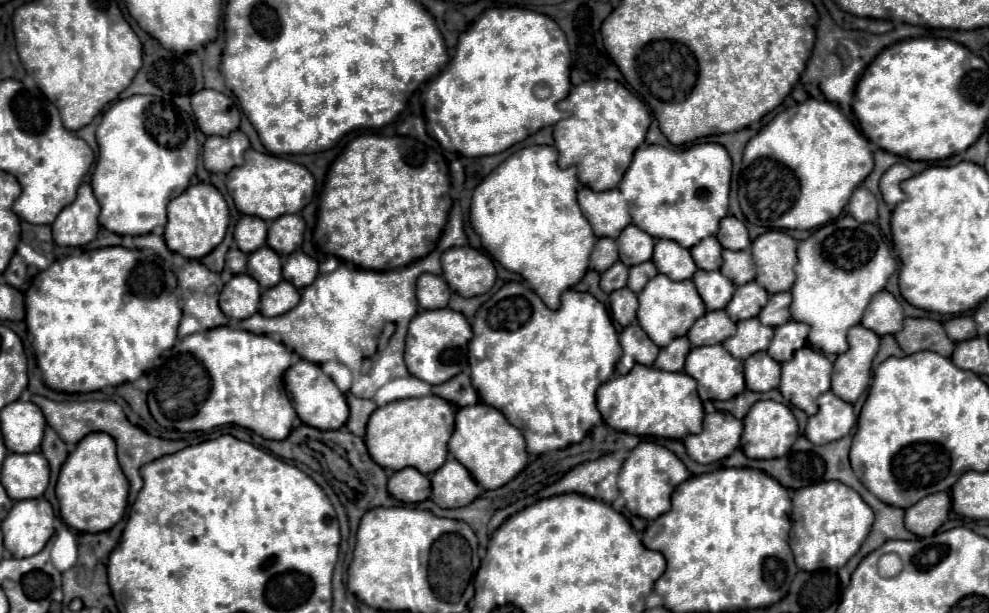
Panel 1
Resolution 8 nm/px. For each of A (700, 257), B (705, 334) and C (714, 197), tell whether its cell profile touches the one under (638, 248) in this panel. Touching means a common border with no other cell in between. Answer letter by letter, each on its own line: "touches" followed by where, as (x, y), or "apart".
A: apart
B: apart
C: touches (643, 231)

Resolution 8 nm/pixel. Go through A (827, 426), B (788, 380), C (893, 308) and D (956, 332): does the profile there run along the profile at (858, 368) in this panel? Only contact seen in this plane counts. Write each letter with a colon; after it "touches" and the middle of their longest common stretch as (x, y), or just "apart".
A: touches (840, 397)
B: touches (830, 375)
C: touches (870, 329)
D: apart

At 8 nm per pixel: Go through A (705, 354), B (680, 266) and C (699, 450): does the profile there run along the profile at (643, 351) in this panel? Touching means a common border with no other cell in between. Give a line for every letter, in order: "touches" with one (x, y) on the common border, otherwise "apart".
A: apart
B: apart
C: apart

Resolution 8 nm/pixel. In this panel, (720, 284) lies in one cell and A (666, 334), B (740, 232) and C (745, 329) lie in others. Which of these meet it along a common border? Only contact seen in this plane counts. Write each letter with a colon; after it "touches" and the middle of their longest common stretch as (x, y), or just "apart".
A: touches (698, 294)
B: apart
C: apart

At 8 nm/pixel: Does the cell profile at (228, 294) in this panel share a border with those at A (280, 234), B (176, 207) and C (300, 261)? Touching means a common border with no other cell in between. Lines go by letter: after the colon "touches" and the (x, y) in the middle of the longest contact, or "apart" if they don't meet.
A: apart
B: apart
C: apart

